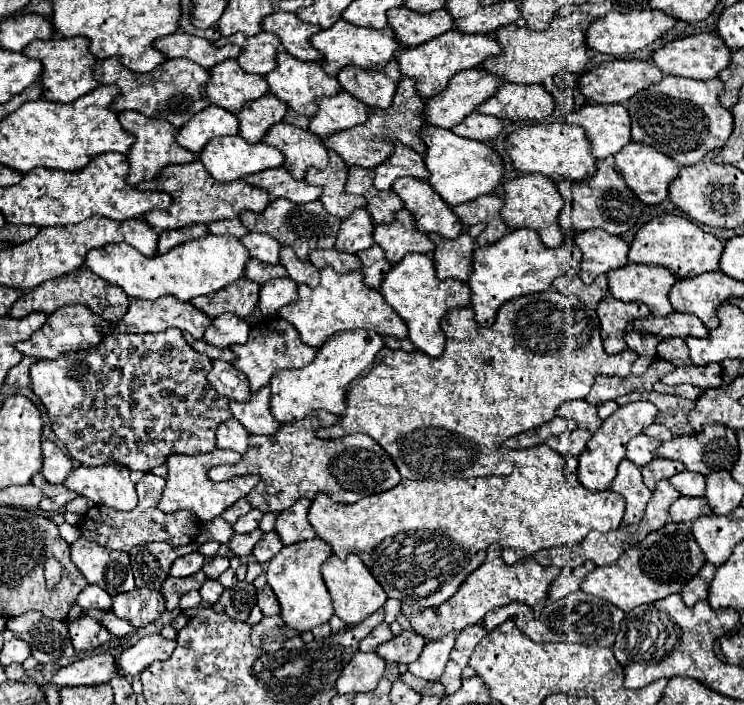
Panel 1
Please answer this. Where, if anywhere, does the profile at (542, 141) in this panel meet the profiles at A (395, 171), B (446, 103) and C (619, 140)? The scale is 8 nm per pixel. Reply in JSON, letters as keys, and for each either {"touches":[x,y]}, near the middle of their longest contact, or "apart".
{"A":"apart","B":"apart","C":{"touches":[585,135]}}

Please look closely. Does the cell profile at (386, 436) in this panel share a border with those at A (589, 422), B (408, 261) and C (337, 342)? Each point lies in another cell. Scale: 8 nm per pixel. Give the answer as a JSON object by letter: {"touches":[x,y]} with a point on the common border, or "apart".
{"A":{"touches":[576,399]},"B":{"touches":[443,333]},"C":{"touches":[356,377]}}

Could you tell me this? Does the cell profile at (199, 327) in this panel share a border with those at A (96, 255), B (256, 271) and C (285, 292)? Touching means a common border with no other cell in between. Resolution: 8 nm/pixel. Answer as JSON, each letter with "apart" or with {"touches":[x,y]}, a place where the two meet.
{"A":{"touches":[160,297]},"B":"apart","C":"apart"}

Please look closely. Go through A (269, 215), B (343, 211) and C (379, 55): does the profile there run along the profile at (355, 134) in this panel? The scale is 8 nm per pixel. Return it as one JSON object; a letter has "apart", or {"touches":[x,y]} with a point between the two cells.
{"A":"apart","B":{"touches":[339,157]},"C":"apart"}

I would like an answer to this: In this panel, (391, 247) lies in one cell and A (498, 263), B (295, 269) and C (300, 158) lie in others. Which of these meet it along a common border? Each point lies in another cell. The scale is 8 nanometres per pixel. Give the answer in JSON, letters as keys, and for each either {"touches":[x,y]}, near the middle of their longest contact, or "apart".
{"A":"apart","B":"apart","C":"apart"}

